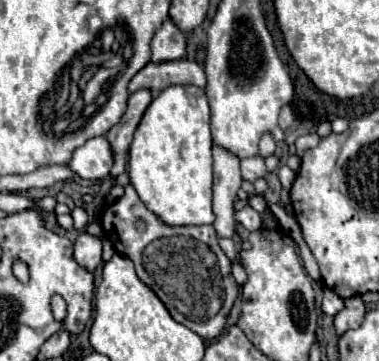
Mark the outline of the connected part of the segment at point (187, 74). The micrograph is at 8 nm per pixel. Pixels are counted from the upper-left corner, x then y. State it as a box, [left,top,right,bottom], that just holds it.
[128,59,206,95]

